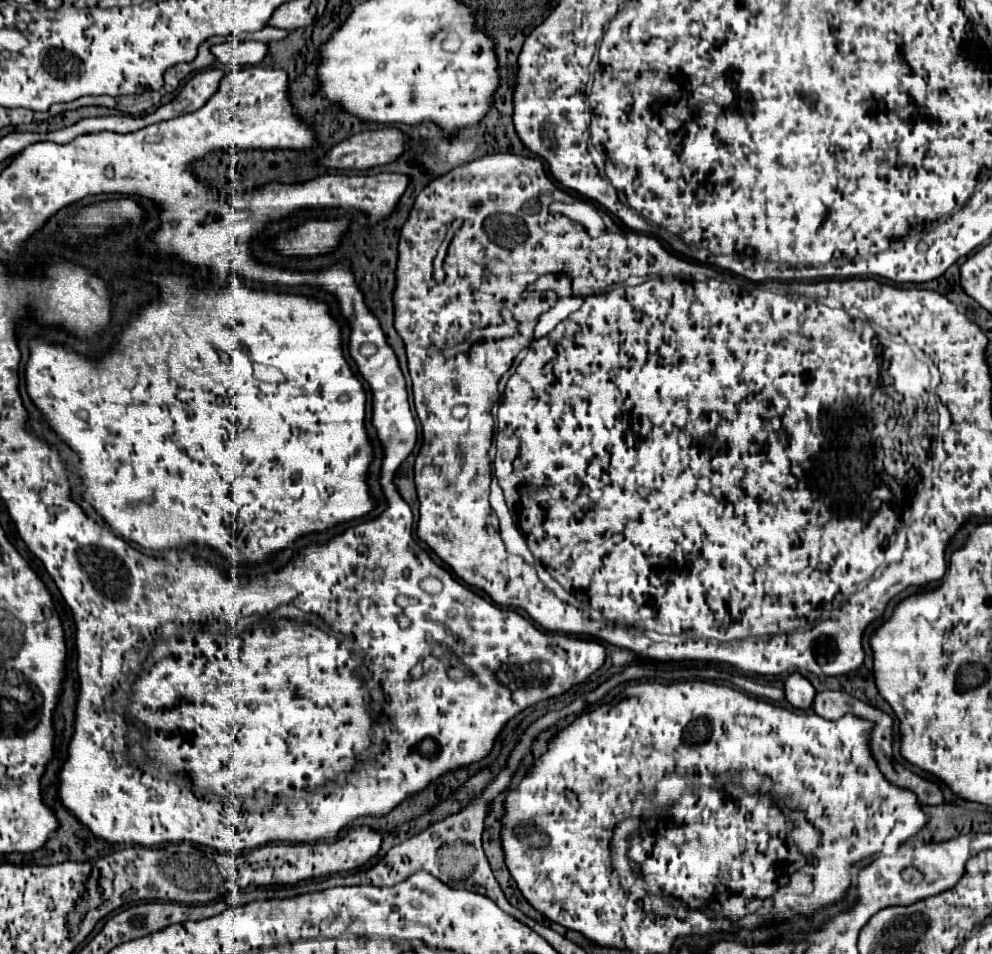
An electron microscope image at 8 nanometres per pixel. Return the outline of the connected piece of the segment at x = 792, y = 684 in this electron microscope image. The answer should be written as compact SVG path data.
M798 672L788 676L786 686L784 686L784 692L786 692L786 700L794 708L798 708L798 710L808 710L812 706L812 702L814 702L814 696L816 696L816 690L810 684L810 680L806 680Z

